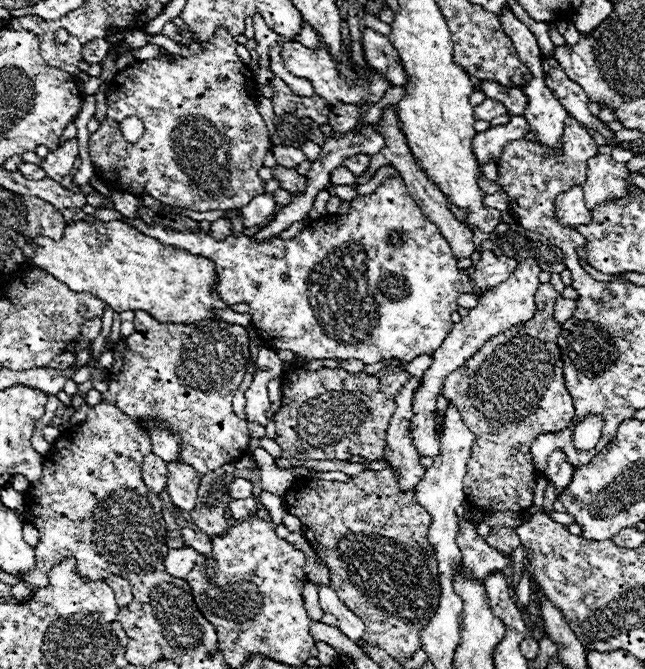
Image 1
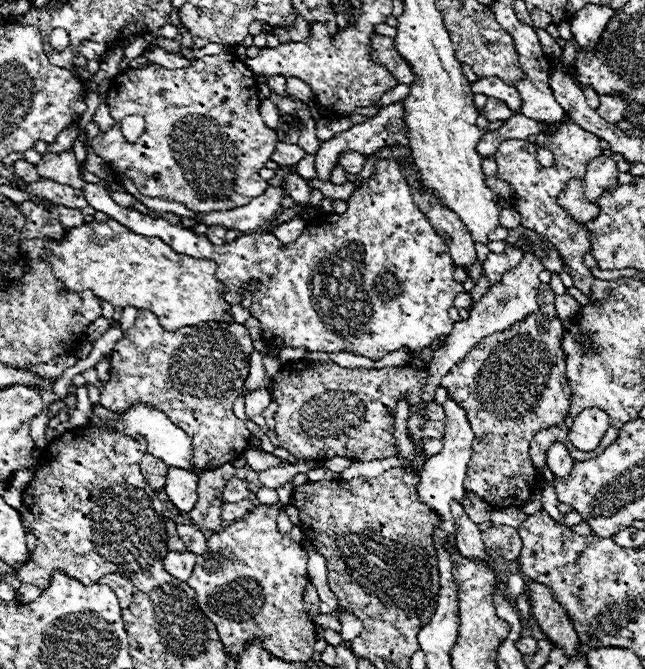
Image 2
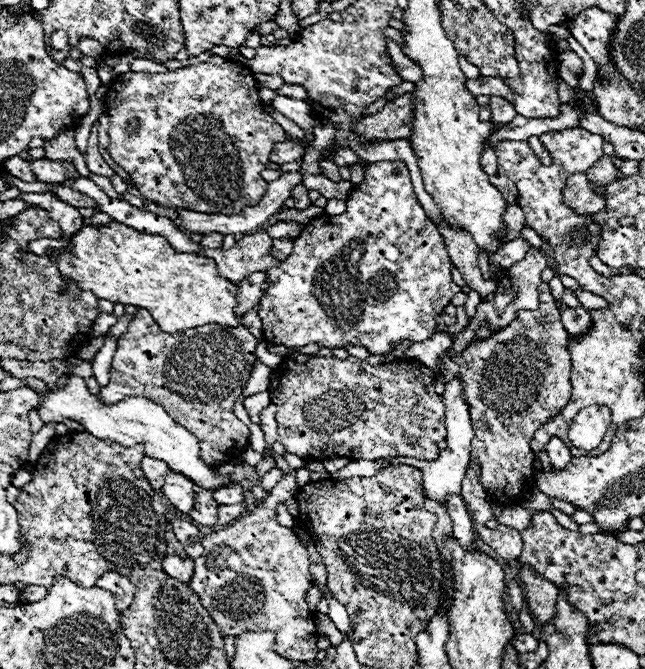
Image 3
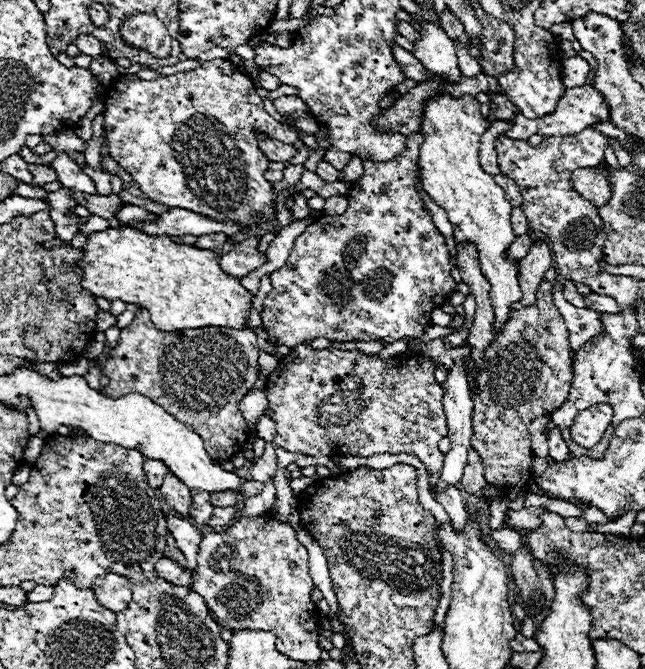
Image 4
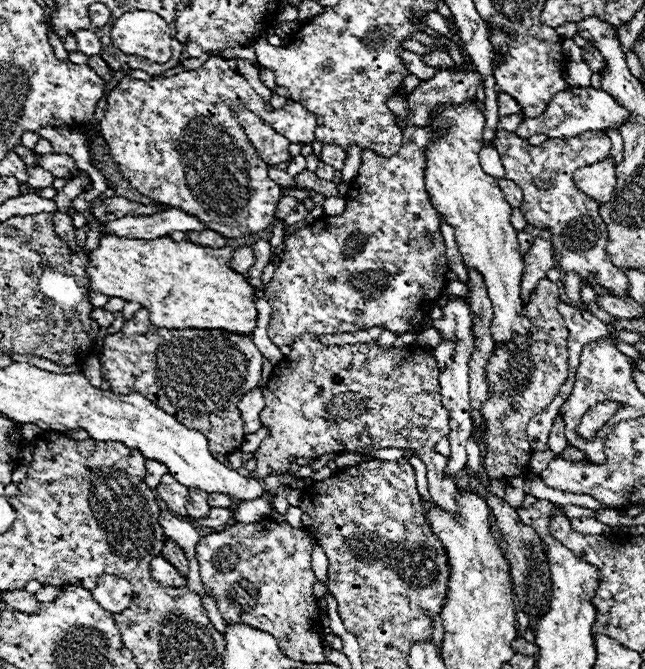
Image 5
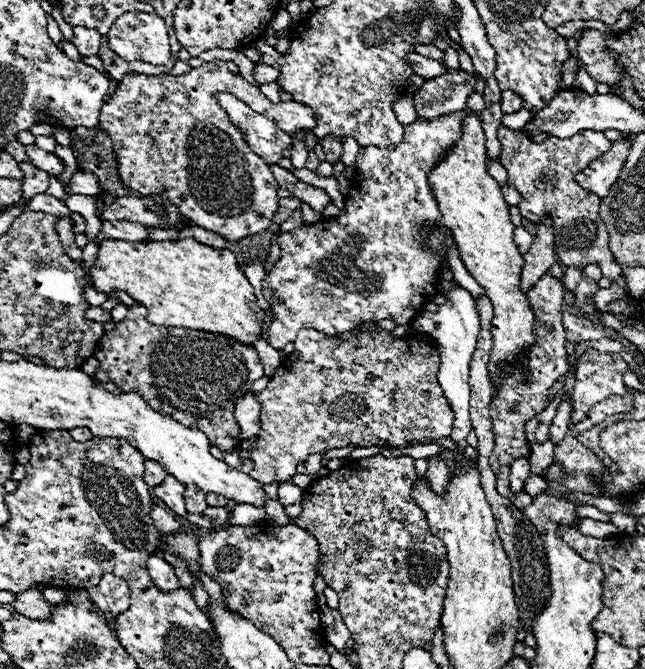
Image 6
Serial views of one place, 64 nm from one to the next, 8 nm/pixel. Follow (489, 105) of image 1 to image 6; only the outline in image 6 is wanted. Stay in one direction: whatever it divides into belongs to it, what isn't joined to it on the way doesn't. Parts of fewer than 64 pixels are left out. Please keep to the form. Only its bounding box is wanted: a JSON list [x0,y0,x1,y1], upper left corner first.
[502,90,524,114]

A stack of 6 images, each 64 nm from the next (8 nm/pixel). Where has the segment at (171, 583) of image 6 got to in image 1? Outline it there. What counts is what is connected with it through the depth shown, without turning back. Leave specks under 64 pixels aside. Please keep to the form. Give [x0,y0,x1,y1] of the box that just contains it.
[164,548,198,578]

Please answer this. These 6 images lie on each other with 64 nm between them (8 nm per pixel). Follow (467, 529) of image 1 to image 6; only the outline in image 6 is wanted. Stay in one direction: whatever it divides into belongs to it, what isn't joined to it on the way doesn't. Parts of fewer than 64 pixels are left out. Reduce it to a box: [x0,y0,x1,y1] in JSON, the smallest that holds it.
[250,322,454,492]

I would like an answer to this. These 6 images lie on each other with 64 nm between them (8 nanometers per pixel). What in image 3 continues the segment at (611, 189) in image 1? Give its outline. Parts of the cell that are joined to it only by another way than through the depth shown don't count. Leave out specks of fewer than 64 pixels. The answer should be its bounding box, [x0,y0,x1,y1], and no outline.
[588,155,617,186]

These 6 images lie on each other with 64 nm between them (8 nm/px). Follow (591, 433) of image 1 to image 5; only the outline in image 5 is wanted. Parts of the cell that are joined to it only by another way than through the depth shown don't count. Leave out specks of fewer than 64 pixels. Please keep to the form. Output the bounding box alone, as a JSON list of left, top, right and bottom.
[576,402,620,438]

